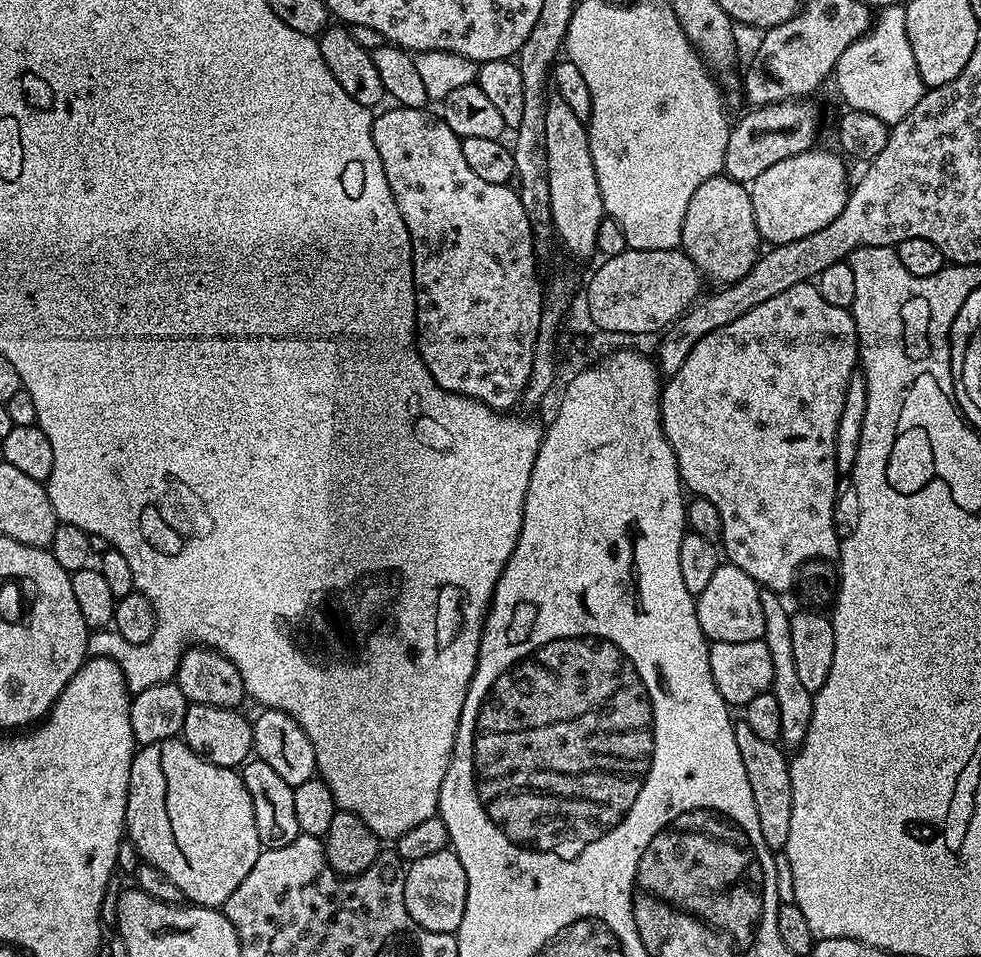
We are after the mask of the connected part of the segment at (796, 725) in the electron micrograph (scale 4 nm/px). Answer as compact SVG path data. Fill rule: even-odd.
M761 591L762 618L766 618L764 627L764 644L770 650L770 662L774 662L774 678L771 692L778 698L778 711L782 721L779 743L785 749L796 750L801 747L808 733L810 718L812 717L812 702L814 693L802 686L794 667L794 649L790 639L790 622L792 621L789 609L784 609L781 593Z

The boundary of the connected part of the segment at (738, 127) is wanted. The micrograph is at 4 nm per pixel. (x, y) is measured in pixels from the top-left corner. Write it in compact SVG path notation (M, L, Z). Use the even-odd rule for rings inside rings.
M808 98L798 100L780 100L777 104L767 104L761 108L753 107L752 112L748 112L740 121L731 125L726 142L726 150L722 154L722 172L729 176L731 180L736 180L739 184L748 186L753 180L758 178L774 162L783 162L785 158L794 158L794 154L802 154L813 147L816 140L816 131L820 128L820 112L812 105L813 101Z

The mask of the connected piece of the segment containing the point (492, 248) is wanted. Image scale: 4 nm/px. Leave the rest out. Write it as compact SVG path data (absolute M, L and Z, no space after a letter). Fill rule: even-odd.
M392 106L389 112L375 117L372 122L374 146L378 146L378 158L382 158L382 170L386 170L386 182L390 182L390 194L394 194L394 202L398 202L398 214L402 214L402 222L406 222L406 230L412 247L412 277L416 291L416 349L420 351L426 370L442 386L442 390L469 396L481 400L486 406L497 410L512 410L521 403L521 396L526 390L534 361L535 338L538 337L540 315L544 312L545 289L540 289L540 276L536 273L538 261L530 218L526 218L526 210L522 210L519 191L508 184L485 182L478 178L474 170L470 170L466 157L462 155L461 137L444 124L443 119L434 117L424 108L402 108Z

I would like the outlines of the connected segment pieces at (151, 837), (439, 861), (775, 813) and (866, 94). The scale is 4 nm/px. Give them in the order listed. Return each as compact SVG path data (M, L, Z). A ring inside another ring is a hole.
M180 738L145 744L133 756L124 822L127 839L135 846L141 861L158 866L182 890L185 901L201 908L223 909L226 898L254 870L254 862L258 862L262 851L258 826L254 826L254 802L250 802L239 771L219 768L206 762L206 758L198 758Z
M451 849L411 861L404 876L406 908L414 922L423 929L430 930L431 933L454 934L461 925L462 915L465 914L467 885L465 870Z
M742 722L734 727L734 742L738 742L738 754L742 754L742 766L746 766L746 778L754 794L754 810L758 810L758 827L762 829L762 839L768 848L782 850L790 835L790 810L794 799L794 794L790 794L789 757L779 743L758 738L758 734L754 734L754 730Z
M888 4L881 12L877 11L874 16L874 23L868 32L861 38L855 40L850 46L846 46L846 50L842 53L842 58L838 58L834 69L834 81L836 80L836 88L840 91L840 96L845 100L845 105L854 110L863 110L866 114L874 114L874 118L882 118L882 122L886 122L889 126L902 122L902 118L906 118L906 114L910 114L910 110L914 110L914 106L918 106L918 102L924 96L926 91L922 82L922 74L918 74L918 65L914 62L914 50L910 50L910 38L906 38L906 7L901 4Z

